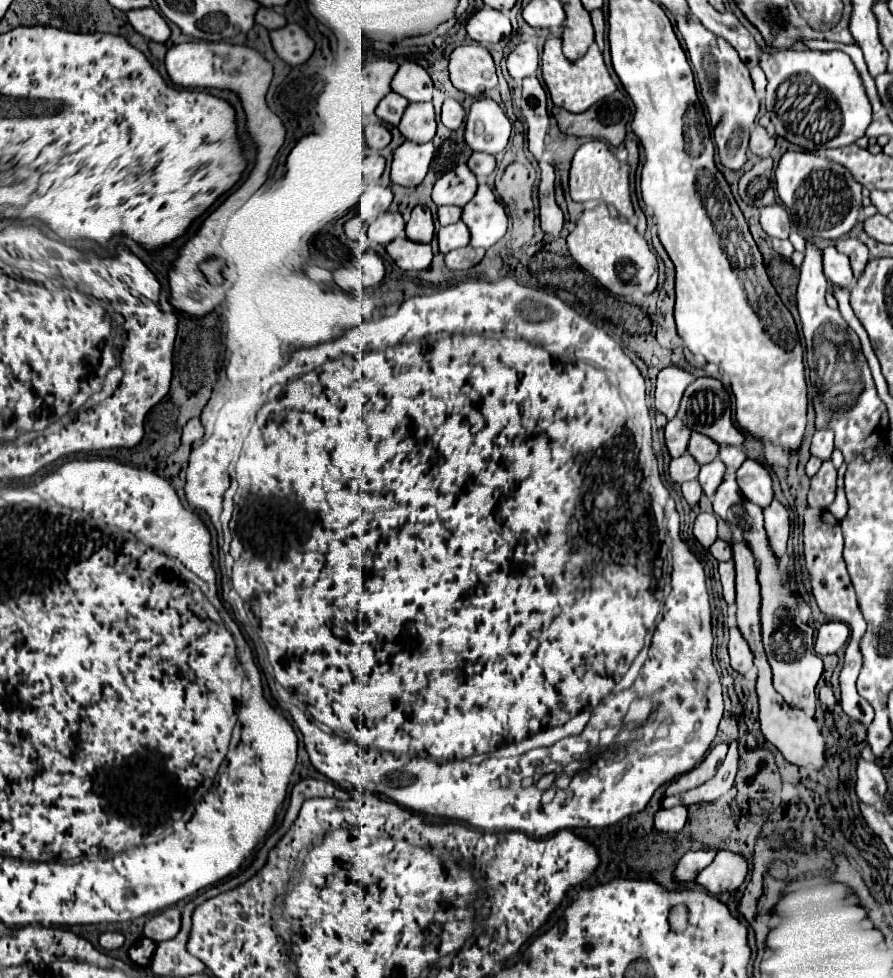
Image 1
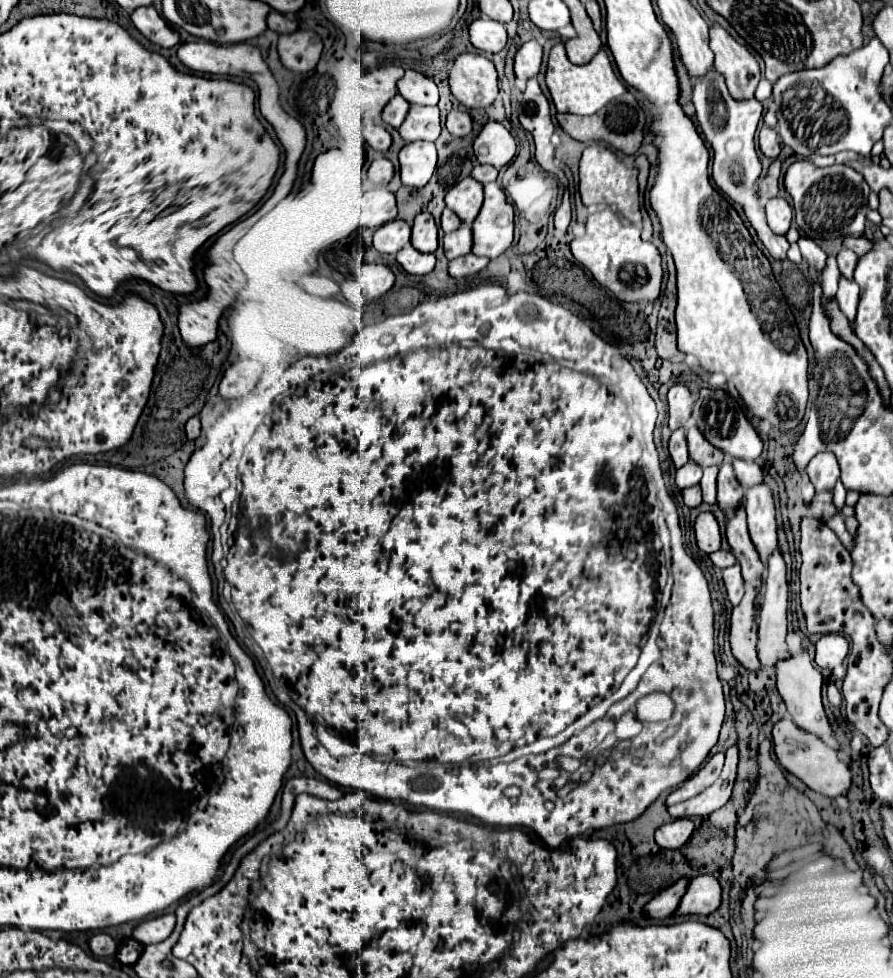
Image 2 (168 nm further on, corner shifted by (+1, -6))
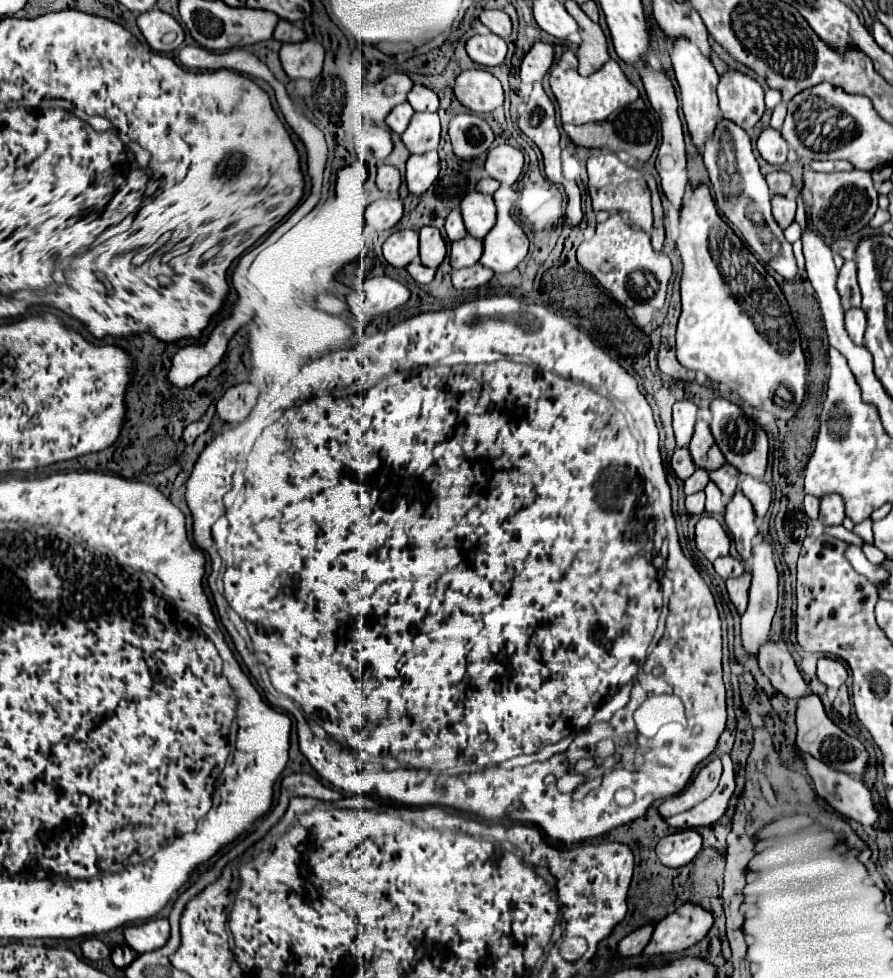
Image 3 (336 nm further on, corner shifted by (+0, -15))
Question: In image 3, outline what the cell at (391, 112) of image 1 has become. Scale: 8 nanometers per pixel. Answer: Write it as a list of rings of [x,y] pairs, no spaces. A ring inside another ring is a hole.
[[[401,103],[401,105],[397,105],[397,107],[387,115],[385,123],[389,125],[391,131],[395,131],[395,133],[401,135],[401,133],[407,129],[413,113],[415,113],[415,111],[413,111],[413,107],[411,107],[409,103]]]

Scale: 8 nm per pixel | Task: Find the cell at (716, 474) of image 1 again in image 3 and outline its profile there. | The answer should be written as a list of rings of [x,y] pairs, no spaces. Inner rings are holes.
[[[713,481],[707,483],[705,495],[707,495],[707,503],[705,503],[705,511],[707,511],[707,513],[723,513],[723,511],[725,511],[723,495],[721,495],[719,487],[717,487]]]

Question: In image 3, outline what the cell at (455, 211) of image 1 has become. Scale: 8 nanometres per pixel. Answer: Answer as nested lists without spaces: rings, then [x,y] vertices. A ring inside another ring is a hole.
[[[453,209],[453,211],[449,213],[449,217],[445,219],[445,231],[447,231],[449,241],[459,241],[459,239],[463,239],[463,237],[467,235],[459,209]]]

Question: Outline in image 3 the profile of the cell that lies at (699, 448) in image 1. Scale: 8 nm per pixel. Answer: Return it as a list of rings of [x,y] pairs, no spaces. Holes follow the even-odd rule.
[[[697,421],[697,425],[695,425],[695,433],[689,443],[689,451],[691,451],[695,465],[709,471],[709,473],[719,469],[725,463],[725,457],[721,455],[717,443],[711,437],[709,425],[703,421]]]

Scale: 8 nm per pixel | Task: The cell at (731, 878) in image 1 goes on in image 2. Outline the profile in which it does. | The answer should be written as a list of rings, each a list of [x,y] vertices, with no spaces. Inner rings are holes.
[[[698,876],[688,882],[674,916],[708,916],[720,906],[720,884],[712,876]]]

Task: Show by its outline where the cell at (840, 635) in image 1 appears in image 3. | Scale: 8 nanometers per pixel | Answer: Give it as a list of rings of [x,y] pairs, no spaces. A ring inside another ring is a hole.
[[[823,655],[817,663],[817,677],[821,683],[825,683],[827,687],[837,689],[841,683],[845,683],[847,679],[847,669],[841,661]]]

